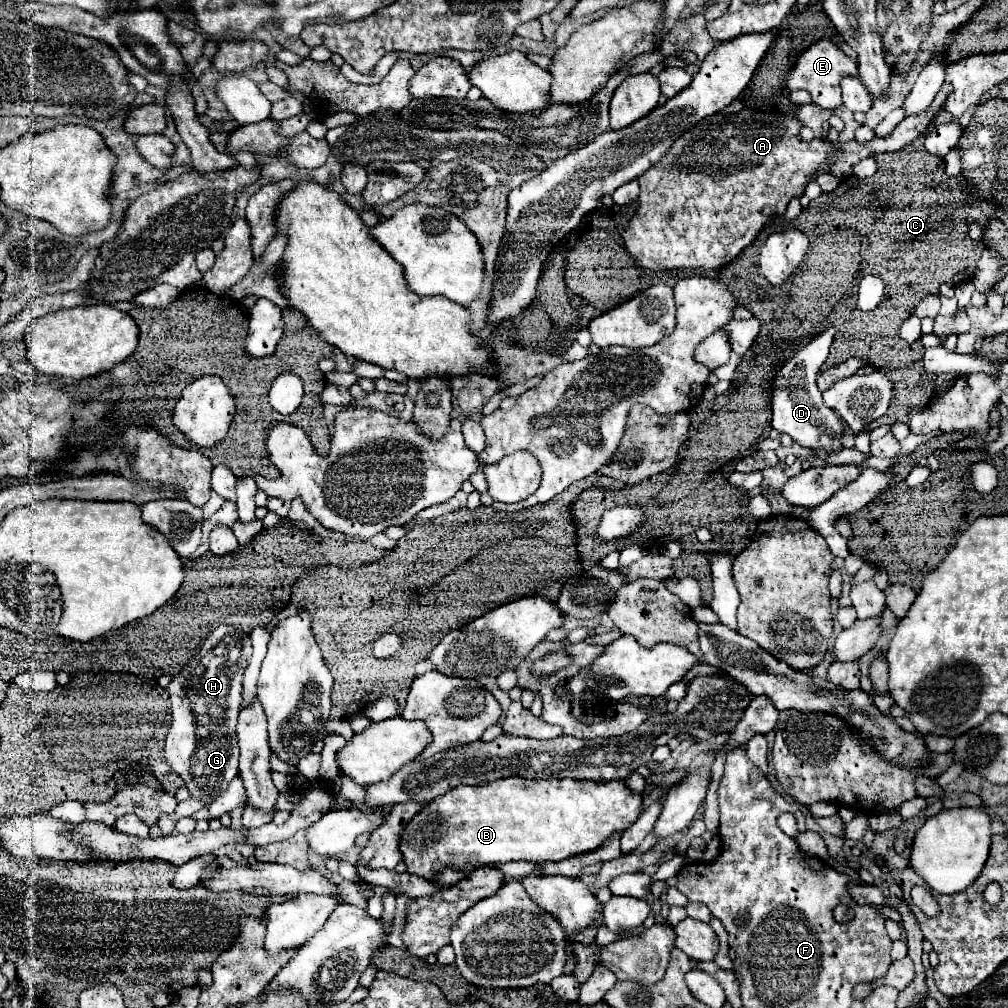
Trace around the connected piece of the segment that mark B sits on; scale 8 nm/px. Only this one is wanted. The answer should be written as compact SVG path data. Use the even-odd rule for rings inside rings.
M519 776L501 778L479 786L457 786L443 796L437 796L421 810L403 830L401 852L407 872L431 878L443 868L475 870L479 864L505 864L511 860L525 862L561 862L569 856L597 850L615 832L623 834L641 816L643 794L629 790L625 780L591 782L571 778L525 780Z

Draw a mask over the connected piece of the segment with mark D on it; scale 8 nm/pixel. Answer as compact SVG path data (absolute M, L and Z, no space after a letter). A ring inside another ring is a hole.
M827 328L823 334L805 342L797 350L797 354L787 364L783 364L781 370L777 372L777 378L787 380L787 384L781 384L779 380L773 384L773 394L771 394L773 420L771 420L771 426L781 434L789 434L793 438L793 442L797 442L799 446L803 446L807 450L825 450L825 452L843 450L843 444L841 444L841 438L845 432L843 422L839 420L837 412L833 412L831 408L825 406L825 402L821 398L821 390L815 384L819 368L829 354L829 346L833 342L833 336L835 336L835 328Z

